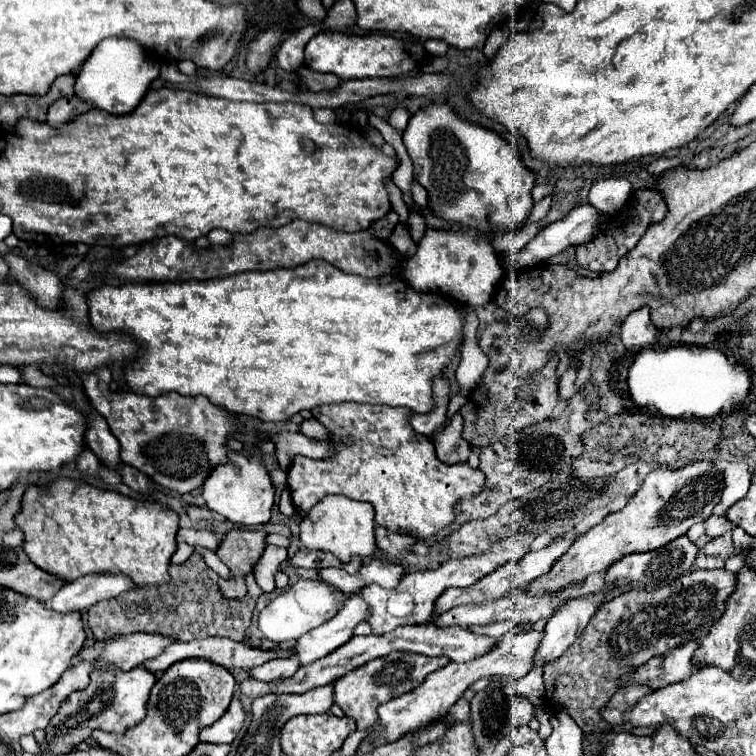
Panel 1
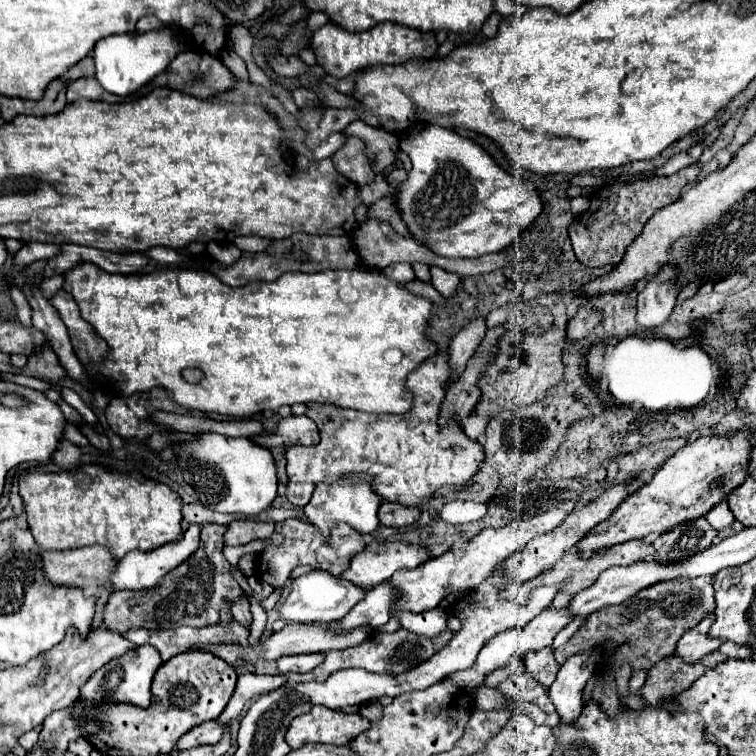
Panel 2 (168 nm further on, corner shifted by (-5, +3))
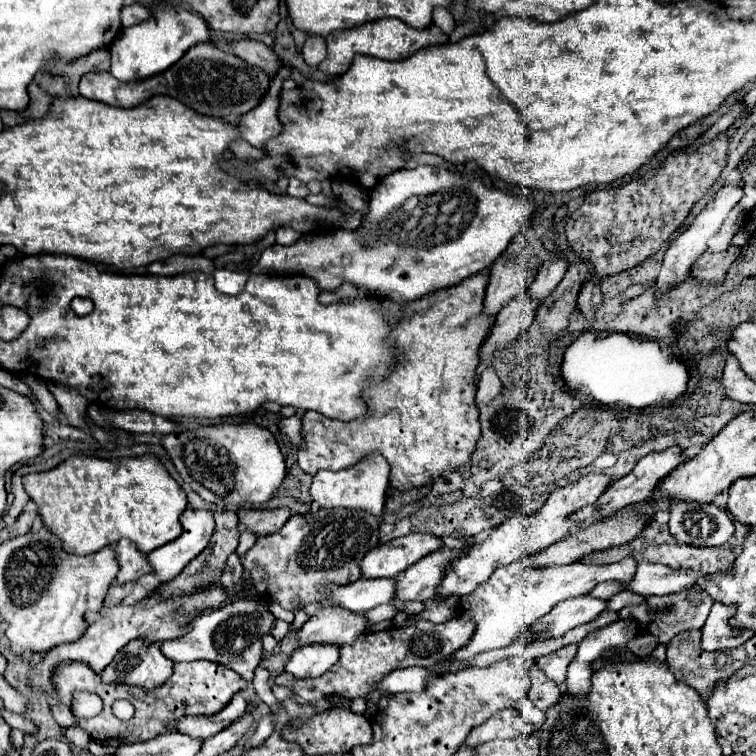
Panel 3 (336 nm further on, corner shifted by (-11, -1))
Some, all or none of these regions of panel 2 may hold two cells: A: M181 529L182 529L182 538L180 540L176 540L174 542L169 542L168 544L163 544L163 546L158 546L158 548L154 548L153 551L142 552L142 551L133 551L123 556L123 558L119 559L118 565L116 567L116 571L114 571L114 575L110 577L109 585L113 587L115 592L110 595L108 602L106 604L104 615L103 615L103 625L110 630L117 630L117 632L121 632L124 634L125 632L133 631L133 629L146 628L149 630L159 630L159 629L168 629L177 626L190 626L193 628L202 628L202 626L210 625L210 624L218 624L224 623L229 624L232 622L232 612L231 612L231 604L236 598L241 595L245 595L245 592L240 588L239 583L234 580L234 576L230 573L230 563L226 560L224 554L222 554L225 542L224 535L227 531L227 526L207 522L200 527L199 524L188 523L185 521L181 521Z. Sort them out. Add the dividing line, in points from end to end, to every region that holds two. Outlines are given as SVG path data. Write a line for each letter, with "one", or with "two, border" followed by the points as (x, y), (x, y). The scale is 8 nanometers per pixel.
A: two, border (201, 527), (197, 547), (155, 586), (115, 591)

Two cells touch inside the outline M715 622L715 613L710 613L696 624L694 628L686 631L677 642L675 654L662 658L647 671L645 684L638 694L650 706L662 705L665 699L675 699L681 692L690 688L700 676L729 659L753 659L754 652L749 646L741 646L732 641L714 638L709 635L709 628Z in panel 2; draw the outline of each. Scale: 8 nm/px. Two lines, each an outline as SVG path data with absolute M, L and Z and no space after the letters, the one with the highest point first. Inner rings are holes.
M710 613L696 624L694 628L686 631L677 642L675 653L682 657L688 664L693 664L718 649L724 639L714 638L709 635L709 628L715 622L715 613Z
M724 641L721 645L721 649L718 649L710 654L703 656L702 659L693 664L688 664L682 657L678 656L678 653L670 654L666 658L662 658L647 671L647 678L645 684L641 687L638 694L641 698L650 706L662 705L665 699L675 699L681 692L690 688L700 676L717 666L722 662L726 662L729 659L753 659L754 652L749 646L741 646L732 641Z

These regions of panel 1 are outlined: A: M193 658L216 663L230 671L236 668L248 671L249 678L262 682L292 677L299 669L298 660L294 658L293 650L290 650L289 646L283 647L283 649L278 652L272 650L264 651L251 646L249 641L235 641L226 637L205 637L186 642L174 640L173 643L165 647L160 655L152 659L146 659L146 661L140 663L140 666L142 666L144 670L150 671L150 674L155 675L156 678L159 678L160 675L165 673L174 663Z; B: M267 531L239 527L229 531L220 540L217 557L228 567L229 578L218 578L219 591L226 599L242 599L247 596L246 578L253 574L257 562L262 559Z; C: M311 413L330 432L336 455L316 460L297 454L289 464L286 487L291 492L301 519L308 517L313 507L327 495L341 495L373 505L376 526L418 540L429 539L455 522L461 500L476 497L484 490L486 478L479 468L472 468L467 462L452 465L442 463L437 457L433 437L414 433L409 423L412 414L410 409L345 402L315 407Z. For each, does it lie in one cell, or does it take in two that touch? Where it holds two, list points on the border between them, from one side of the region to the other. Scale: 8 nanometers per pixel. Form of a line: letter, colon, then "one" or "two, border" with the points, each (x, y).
A: two, border (292, 655), (270, 658), (254, 666), (248, 672)
B: one
C: one

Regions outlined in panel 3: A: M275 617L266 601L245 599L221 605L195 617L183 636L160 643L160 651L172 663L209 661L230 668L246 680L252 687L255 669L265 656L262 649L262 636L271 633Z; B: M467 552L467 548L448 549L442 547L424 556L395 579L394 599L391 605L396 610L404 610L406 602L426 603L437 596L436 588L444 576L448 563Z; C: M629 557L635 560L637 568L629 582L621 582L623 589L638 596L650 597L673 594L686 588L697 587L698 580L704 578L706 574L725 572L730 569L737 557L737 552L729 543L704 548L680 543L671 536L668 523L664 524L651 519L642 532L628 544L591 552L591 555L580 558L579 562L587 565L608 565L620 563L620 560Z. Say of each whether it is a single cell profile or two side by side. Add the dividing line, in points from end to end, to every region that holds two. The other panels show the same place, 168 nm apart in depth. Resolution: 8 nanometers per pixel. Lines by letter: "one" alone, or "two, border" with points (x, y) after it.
A: one
B: one
C: two, border (637, 563), (647, 560), (665, 563), (674, 568), (690, 567), (705, 574)

